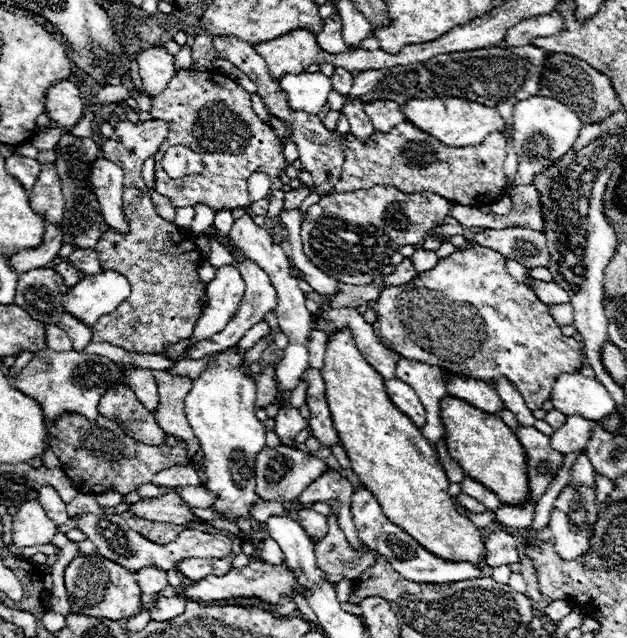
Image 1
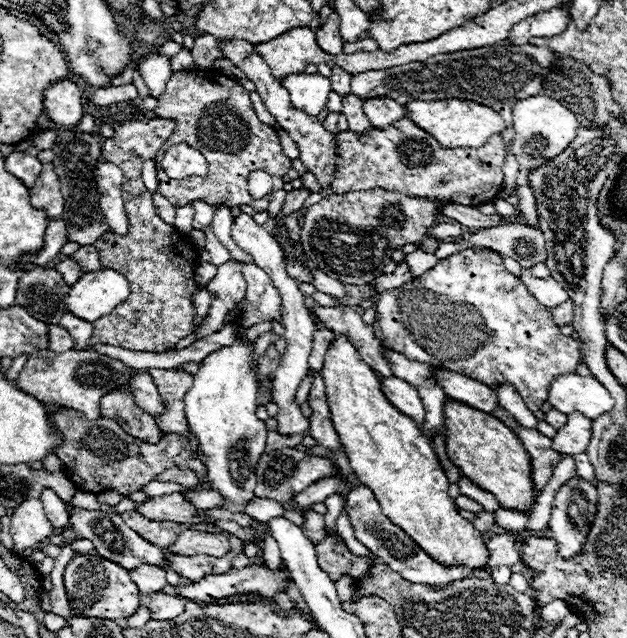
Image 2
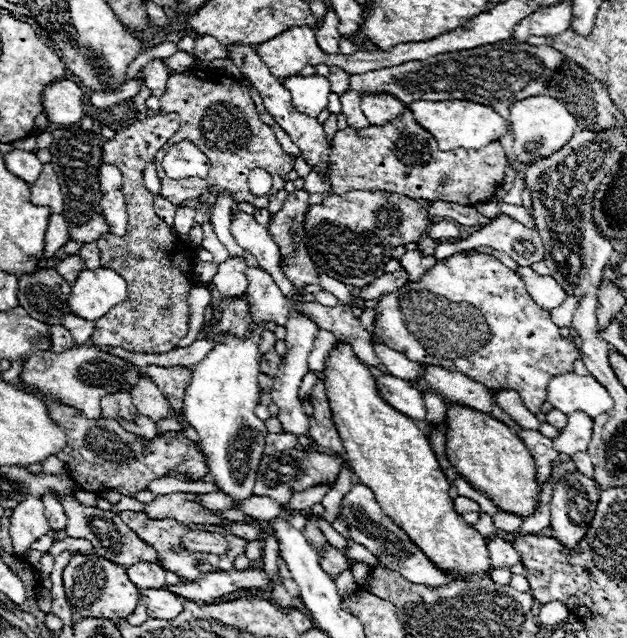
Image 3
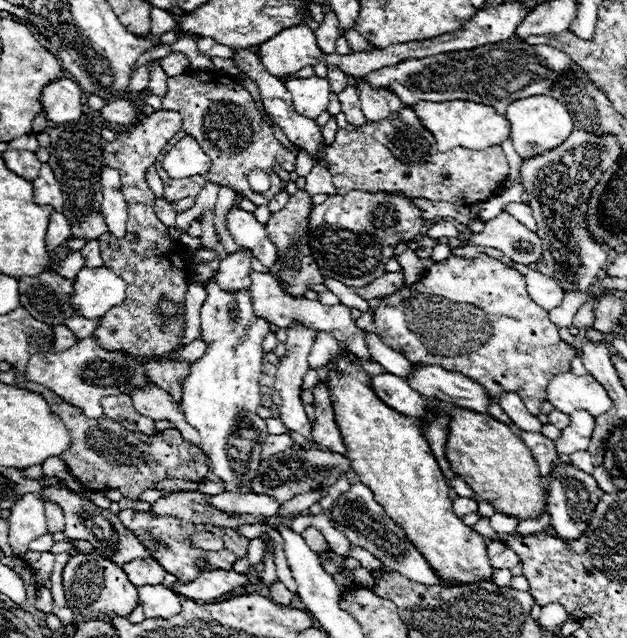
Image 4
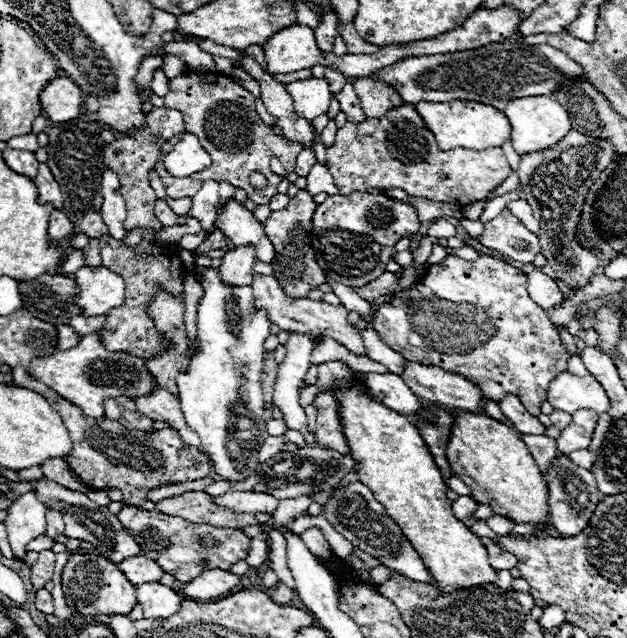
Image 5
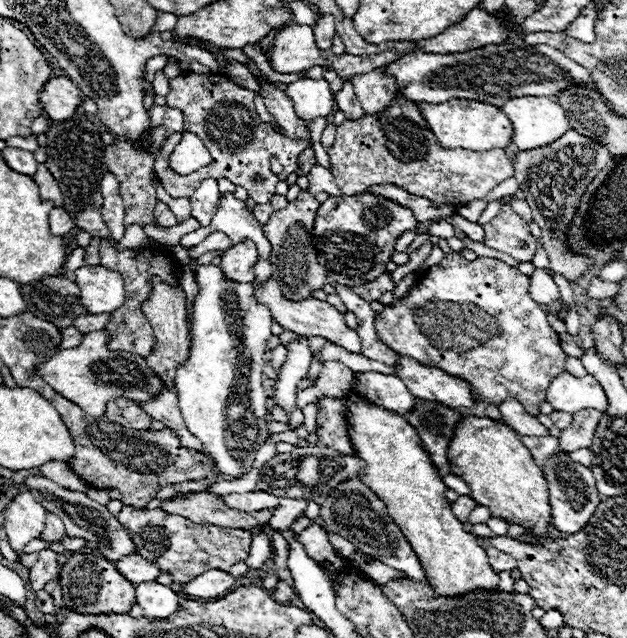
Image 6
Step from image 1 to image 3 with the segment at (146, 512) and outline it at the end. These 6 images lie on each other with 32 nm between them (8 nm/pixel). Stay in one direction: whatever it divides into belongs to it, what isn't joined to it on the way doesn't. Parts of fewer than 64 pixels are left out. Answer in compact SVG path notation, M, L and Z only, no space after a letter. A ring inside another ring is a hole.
M184 492L158 496L156 500L148 502L142 512L156 520L172 518L184 524L214 524L216 526L222 522L210 510L200 508L198 502L194 502L194 494L184 494Z

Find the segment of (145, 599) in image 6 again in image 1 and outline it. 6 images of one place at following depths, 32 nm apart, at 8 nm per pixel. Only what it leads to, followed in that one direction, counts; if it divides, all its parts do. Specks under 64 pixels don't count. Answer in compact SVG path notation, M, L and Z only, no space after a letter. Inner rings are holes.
M174 596L174 598L160 598L154 608L150 610L152 620L156 622L166 622L176 616L180 616L186 610L186 598L184 596Z

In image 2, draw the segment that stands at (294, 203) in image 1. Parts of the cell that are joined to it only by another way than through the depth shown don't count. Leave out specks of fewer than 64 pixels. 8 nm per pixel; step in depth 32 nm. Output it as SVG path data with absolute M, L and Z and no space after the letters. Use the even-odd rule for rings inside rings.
M306 188L288 192L288 194L286 194L286 200L284 200L282 214L278 214L278 218L282 218L284 214L290 214L290 212L300 212L300 210L302 210L302 204L304 204L304 200L306 200L308 196L310 196L310 190L306 190Z

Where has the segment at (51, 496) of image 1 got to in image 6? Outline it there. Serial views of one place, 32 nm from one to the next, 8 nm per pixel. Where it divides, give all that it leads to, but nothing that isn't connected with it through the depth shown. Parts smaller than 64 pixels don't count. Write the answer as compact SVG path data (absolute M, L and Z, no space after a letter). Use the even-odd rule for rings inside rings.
M48 512L46 514L46 528L42 532L42 538L48 540L48 542L60 542L60 538L64 538L64 536L66 536L66 530L64 530L62 520L56 514Z

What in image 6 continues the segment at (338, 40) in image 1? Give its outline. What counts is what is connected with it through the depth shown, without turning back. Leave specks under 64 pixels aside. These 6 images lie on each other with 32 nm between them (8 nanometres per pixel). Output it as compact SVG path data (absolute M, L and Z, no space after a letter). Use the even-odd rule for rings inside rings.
M322 14L314 26L314 36L316 36L316 44L320 46L320 50L330 50L332 46L332 38L336 36L336 20L332 14Z

